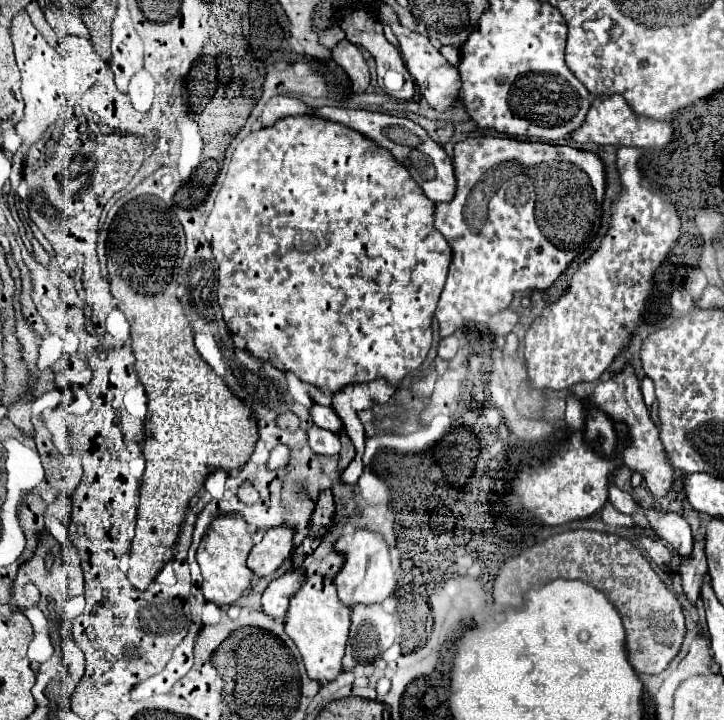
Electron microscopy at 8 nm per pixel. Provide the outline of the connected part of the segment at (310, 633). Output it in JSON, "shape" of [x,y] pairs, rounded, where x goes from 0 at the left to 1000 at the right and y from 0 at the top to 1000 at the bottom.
{"shape":[[[456,765],[442,782],[423,782],[425,807],[401,832],[395,851],[395,879],[414,901],[425,940],[439,949],[461,946],[472,935],[472,915],[478,904],[478,888],[483,874],[483,846],[467,832],[461,799],[472,788],[472,771]]]}

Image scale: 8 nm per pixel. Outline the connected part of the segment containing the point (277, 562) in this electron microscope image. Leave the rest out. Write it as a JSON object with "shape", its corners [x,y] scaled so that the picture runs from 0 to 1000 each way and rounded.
{"shape":[[[398,729],[378,732],[367,738],[365,749],[348,760],[343,771],[343,788],[356,799],[373,799],[378,796],[401,771],[406,763],[406,735]]]}

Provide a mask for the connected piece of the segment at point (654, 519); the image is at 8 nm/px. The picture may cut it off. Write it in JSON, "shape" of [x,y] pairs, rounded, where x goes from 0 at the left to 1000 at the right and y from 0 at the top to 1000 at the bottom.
{"shape":[[[895,704],[890,707],[892,721],[898,724],[898,735],[906,740],[909,749],[914,749],[920,757],[936,765],[936,771],[953,771],[956,768],[956,743],[953,729],[948,721],[936,713]]]}

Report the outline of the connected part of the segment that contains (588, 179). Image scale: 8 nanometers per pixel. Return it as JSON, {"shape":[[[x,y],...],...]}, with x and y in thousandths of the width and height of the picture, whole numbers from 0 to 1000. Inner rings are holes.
{"shape":[[[680,188],[646,190],[627,201],[627,224],[624,226],[627,226],[627,243],[630,243],[630,271],[619,282],[605,282],[602,296],[599,296],[599,315],[616,329],[616,335],[624,343],[624,365],[622,365],[619,390],[613,396],[613,404],[610,404],[605,426],[602,426],[602,443],[608,449],[608,468],[624,465],[641,449],[657,449],[657,451],[674,449],[680,438],[691,435],[693,429],[699,429],[704,424],[707,410],[713,404],[724,407],[724,404],[729,404],[727,399],[735,399],[732,404],[754,404],[757,399],[762,399],[762,393],[785,376],[787,365],[798,354],[798,346],[807,343],[809,329],[823,326],[820,307],[829,307],[829,301],[831,301],[829,282],[834,279],[834,265],[837,265],[837,229],[826,218],[826,213],[793,207],[787,201],[760,201],[760,199],[749,199],[749,196],[718,196],[718,193],[707,193],[707,190],[691,190],[691,188],[685,188],[685,190],[680,190]],[[718,268],[727,268],[727,274],[721,279],[715,276]]]}

